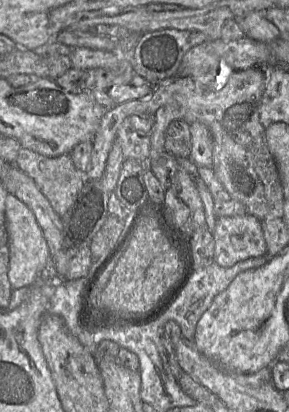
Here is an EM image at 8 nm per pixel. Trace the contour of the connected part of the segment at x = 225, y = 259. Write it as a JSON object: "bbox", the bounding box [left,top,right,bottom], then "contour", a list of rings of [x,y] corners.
{"bbox":[213,214,266,267],"contour":[[[250,214],[216,219],[213,260],[221,267],[266,254],[261,221]]]}

